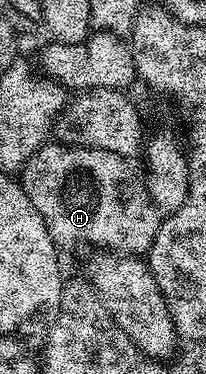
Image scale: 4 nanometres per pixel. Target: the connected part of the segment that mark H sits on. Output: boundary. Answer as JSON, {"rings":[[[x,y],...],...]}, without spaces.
{"rings":[[[48,142],[32,156],[20,172],[20,183],[29,201],[44,218],[55,247],[65,250],[88,246],[105,251],[142,256],[149,253],[162,221],[160,210],[147,191],[145,181],[134,172],[125,157],[111,151],[86,147],[68,147]]]}

